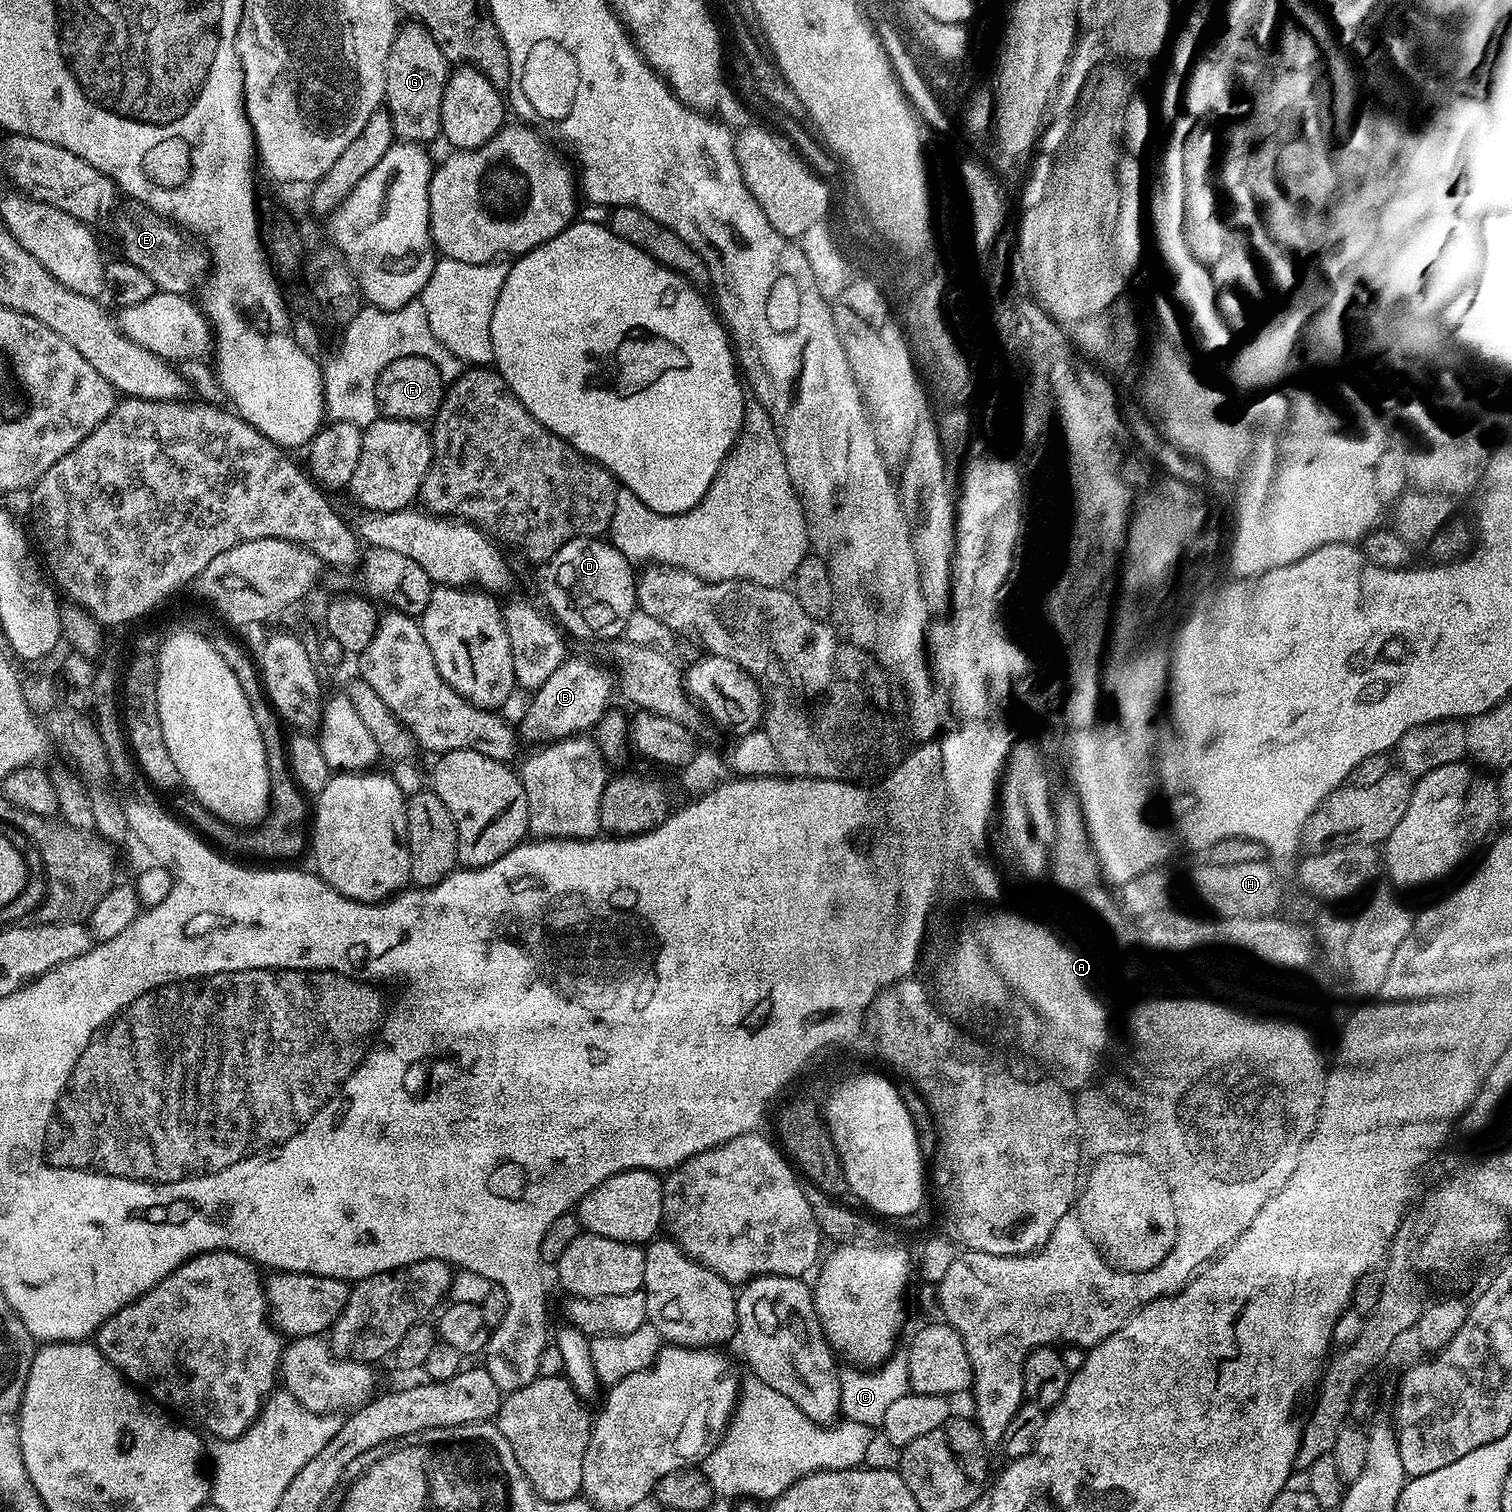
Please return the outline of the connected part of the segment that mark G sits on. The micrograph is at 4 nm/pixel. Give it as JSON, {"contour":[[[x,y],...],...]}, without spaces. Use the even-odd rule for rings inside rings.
{"contour":[[[404,22],[397,27],[396,37],[390,46],[390,54],[386,54],[386,82],[384,83],[384,104],[386,111],[390,114],[390,122],[392,123],[392,131],[401,141],[404,142],[425,142],[424,140],[432,140],[435,136],[441,135],[440,130],[440,102],[444,93],[445,82],[450,75],[450,61],[444,57],[442,50],[438,46],[438,42],[434,42],[434,38],[428,33],[428,29],[419,22]]]}

